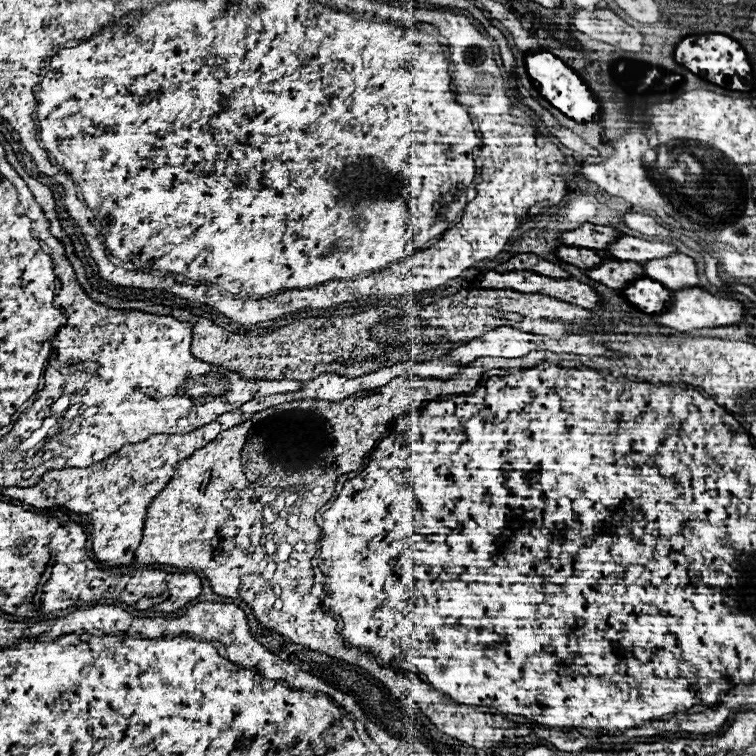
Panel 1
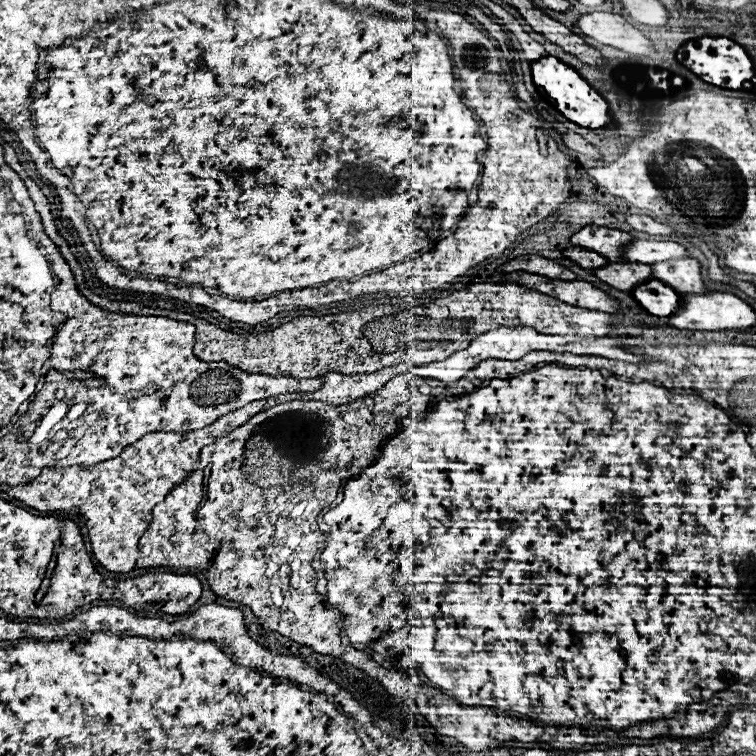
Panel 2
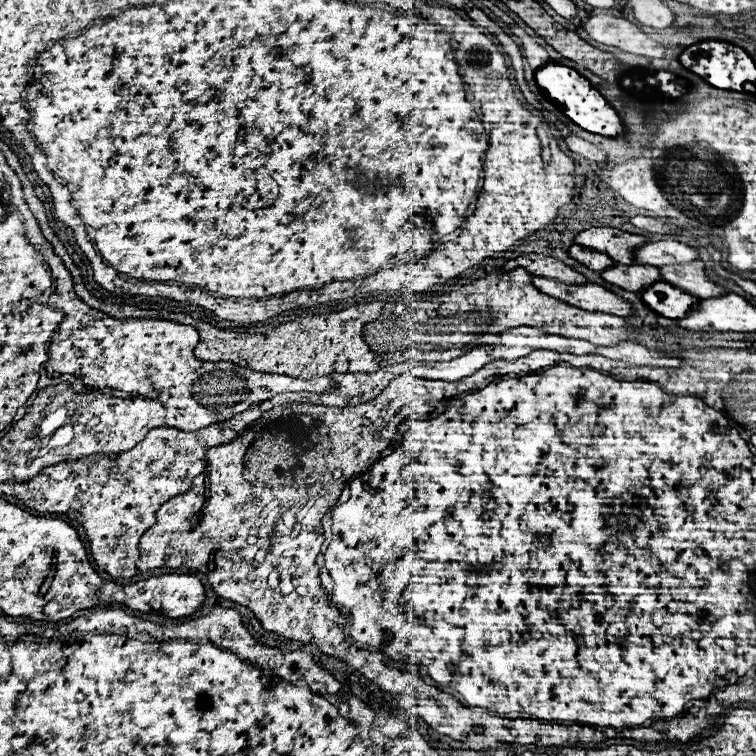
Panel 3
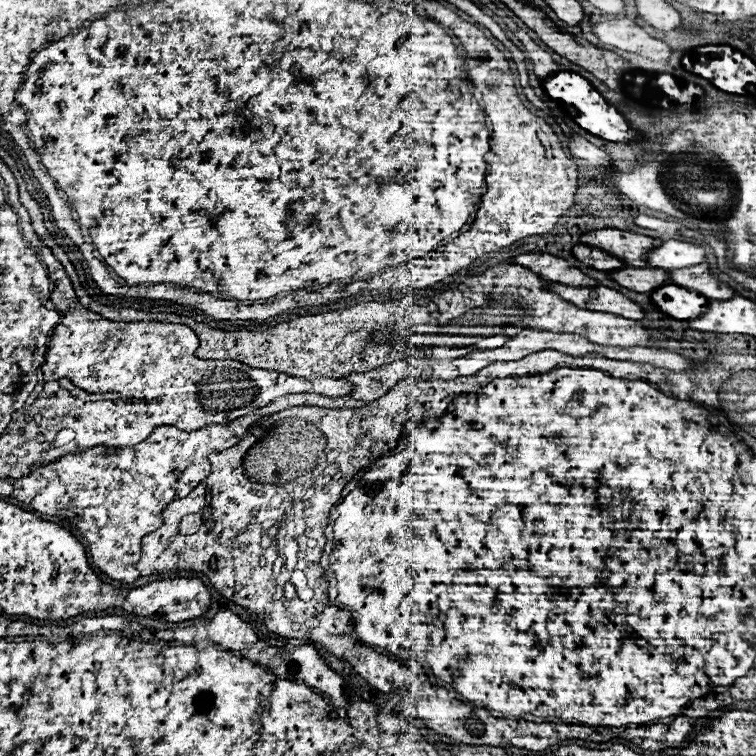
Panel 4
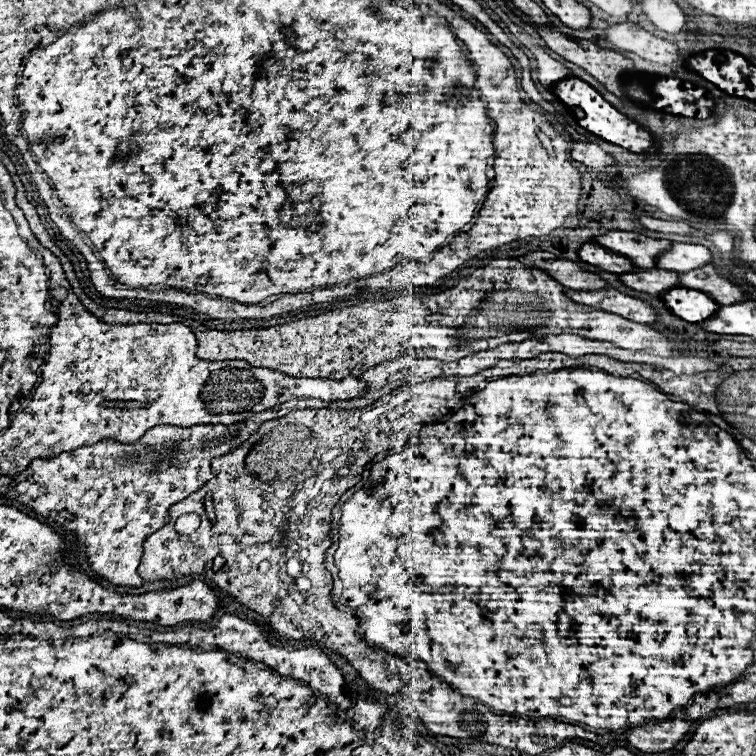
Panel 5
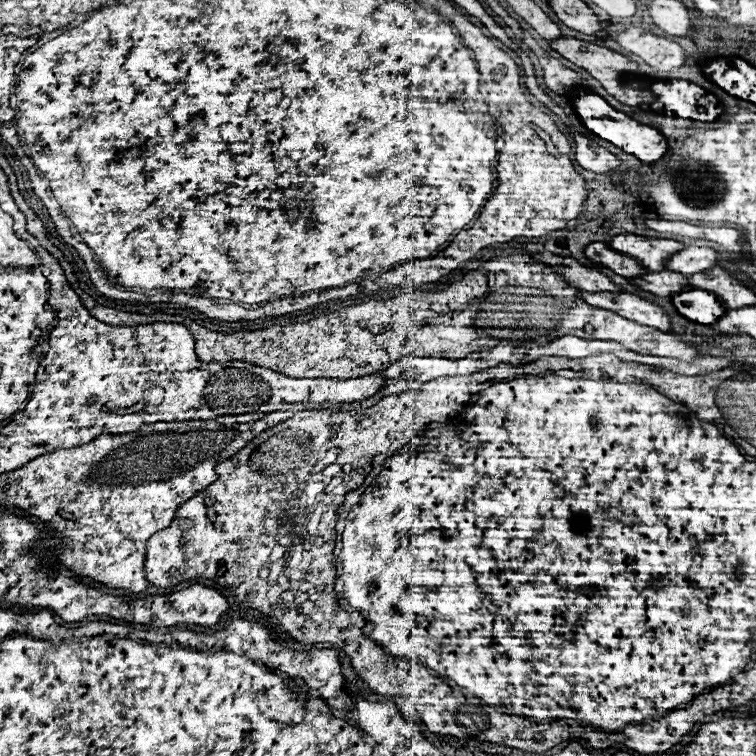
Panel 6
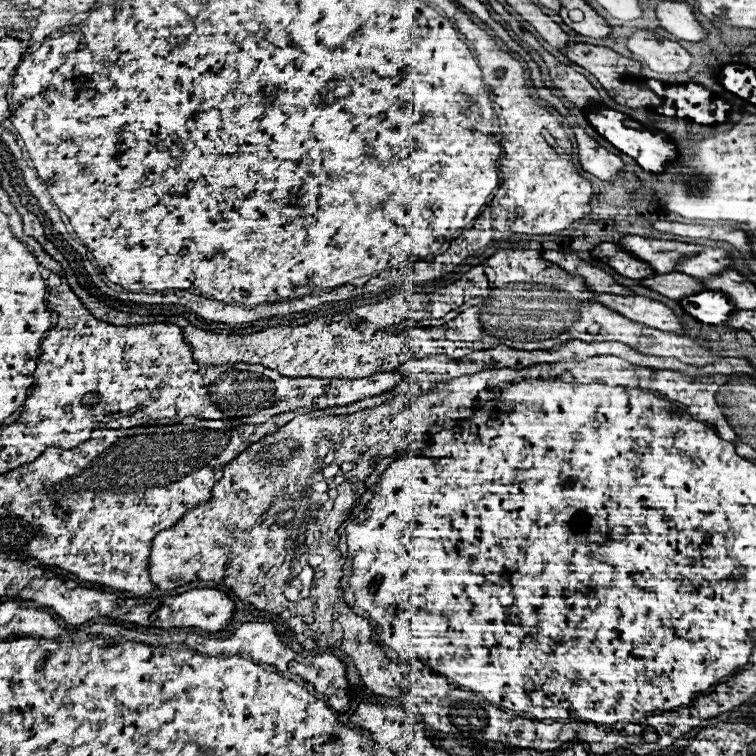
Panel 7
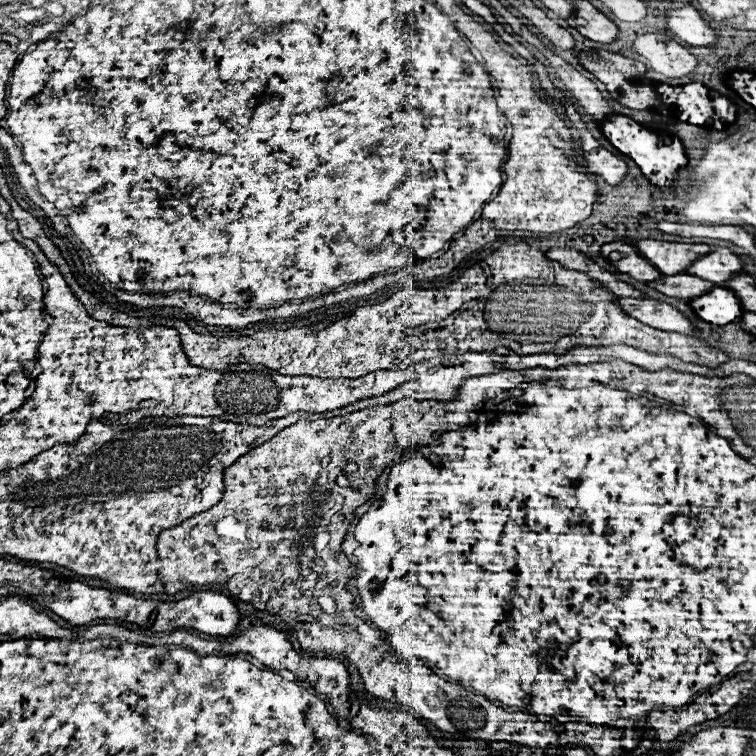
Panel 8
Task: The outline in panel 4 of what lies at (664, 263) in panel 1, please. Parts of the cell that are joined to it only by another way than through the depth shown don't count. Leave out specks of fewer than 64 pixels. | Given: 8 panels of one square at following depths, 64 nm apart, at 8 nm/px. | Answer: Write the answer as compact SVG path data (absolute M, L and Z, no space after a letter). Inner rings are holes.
M706 262L694 268L682 268L680 272L670 272L670 278L674 280L674 284L686 290L698 292L710 300L730 300L736 296L736 292L728 284L716 280L710 274L710 268Z

